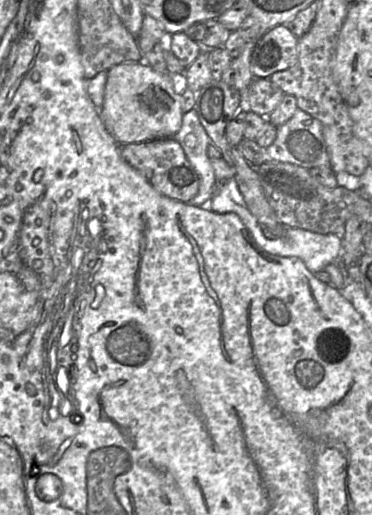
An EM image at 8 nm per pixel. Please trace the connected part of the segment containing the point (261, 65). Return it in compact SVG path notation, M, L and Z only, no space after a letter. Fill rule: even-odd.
M287 25L275 26L255 43L250 62L252 74L254 78L269 78L275 72L294 66L298 54L299 39Z

